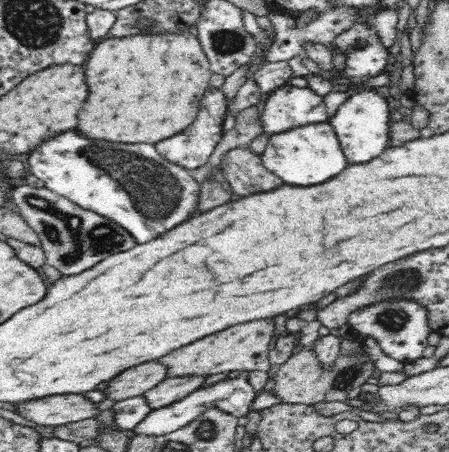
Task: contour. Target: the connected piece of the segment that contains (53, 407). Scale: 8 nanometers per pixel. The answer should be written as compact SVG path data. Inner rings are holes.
M79 394L26 401L26 404L18 404L17 412L36 425L52 427L94 418L100 414L98 402Z

